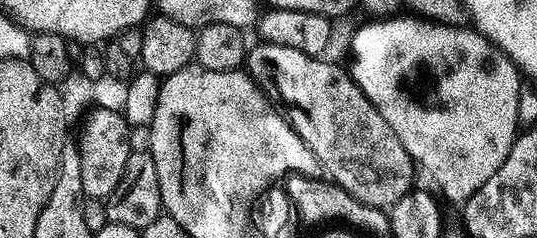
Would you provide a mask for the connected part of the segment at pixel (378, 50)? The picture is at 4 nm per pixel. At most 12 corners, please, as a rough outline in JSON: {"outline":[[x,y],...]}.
{"outline":[[464,25],[357,29],[352,80],[450,202],[518,138],[521,76]]}

